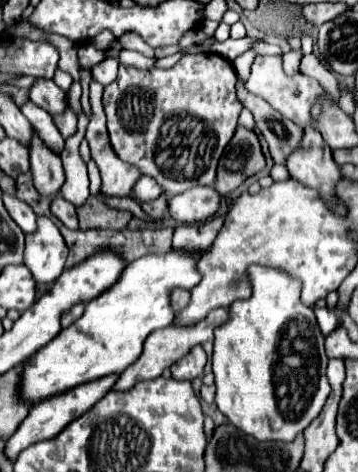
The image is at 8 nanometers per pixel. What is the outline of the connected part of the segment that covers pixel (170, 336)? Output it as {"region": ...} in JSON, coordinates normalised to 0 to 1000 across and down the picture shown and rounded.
{"region":[[[567,676],[545,689],[478,689],[478,706],[466,697],[444,697],[433,706],[422,706],[399,731],[399,748],[394,756],[366,773],[355,778],[355,786],[338,790],[327,816],[316,820],[316,828],[355,828],[366,824],[377,811],[388,807],[405,807],[405,803],[433,803],[444,799],[466,778],[478,778],[489,765],[500,765],[511,752],[522,752],[522,744],[534,744],[534,735],[545,731],[567,731],[573,722],[589,722],[595,718],[595,676]]]}

